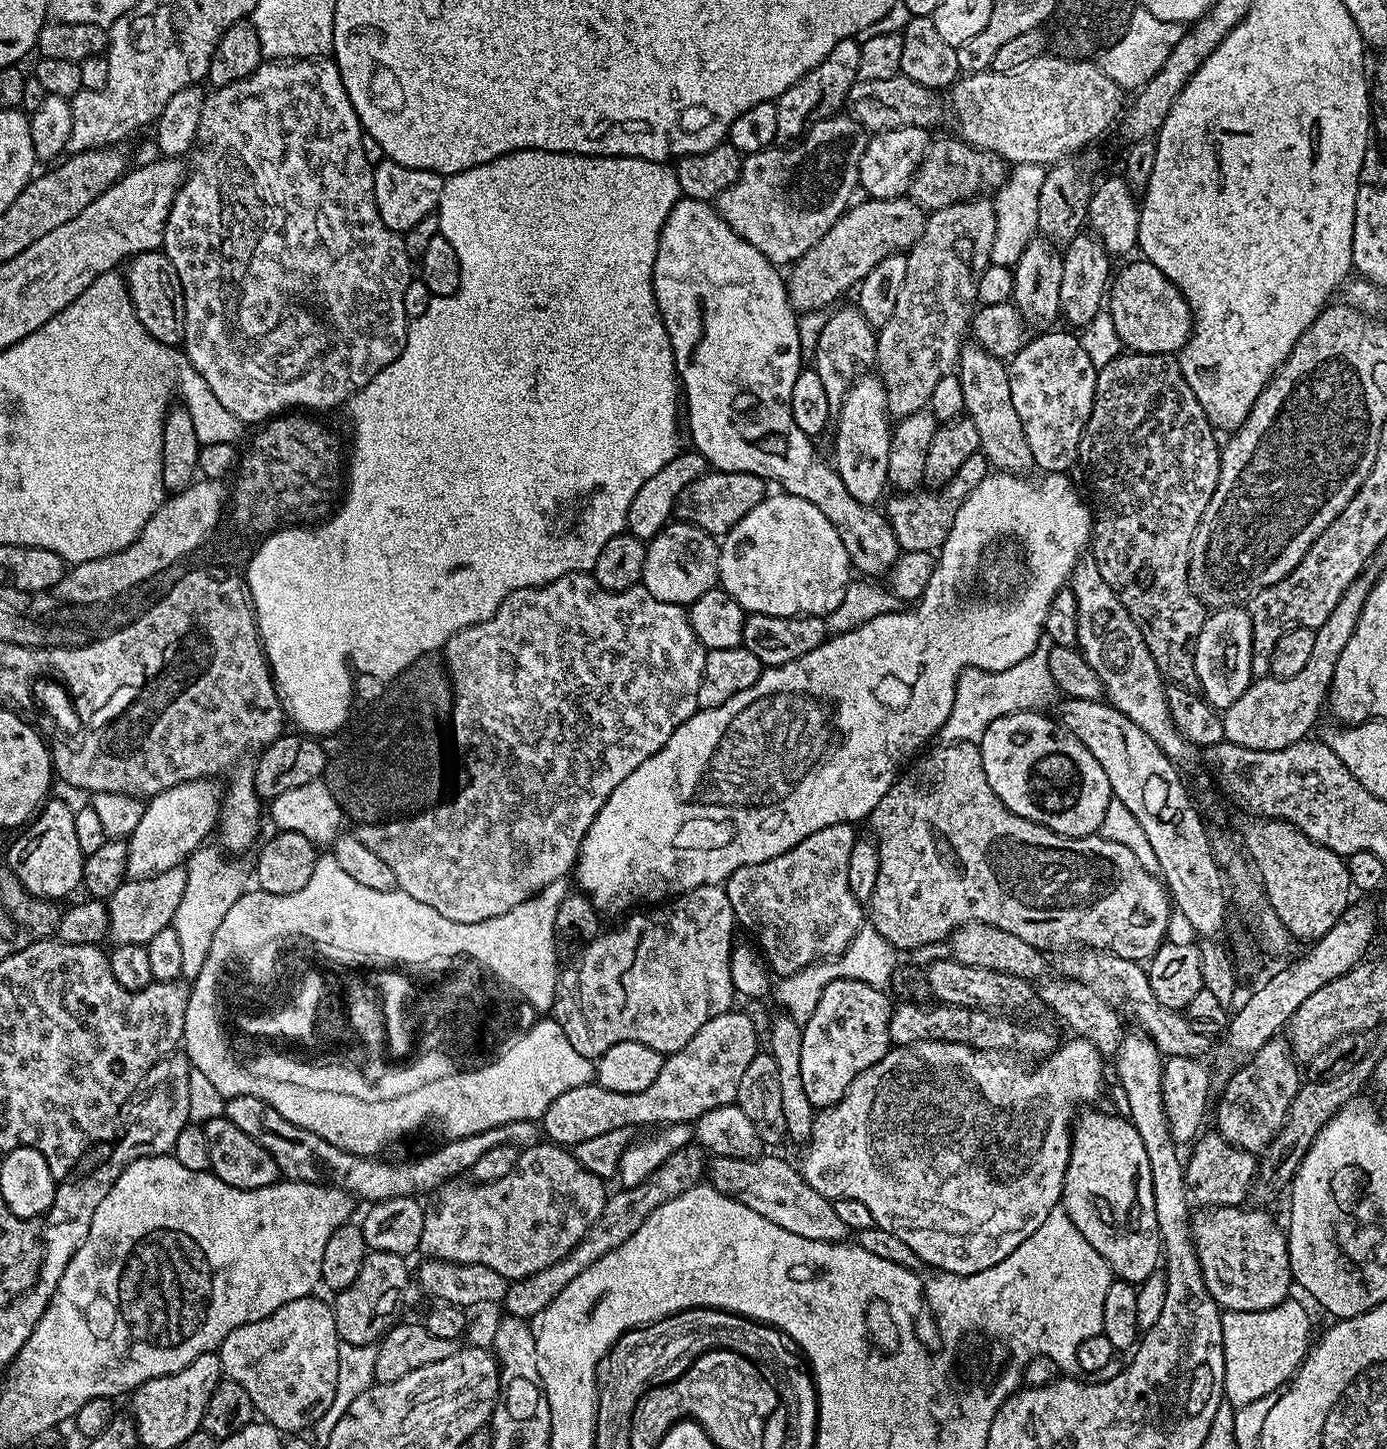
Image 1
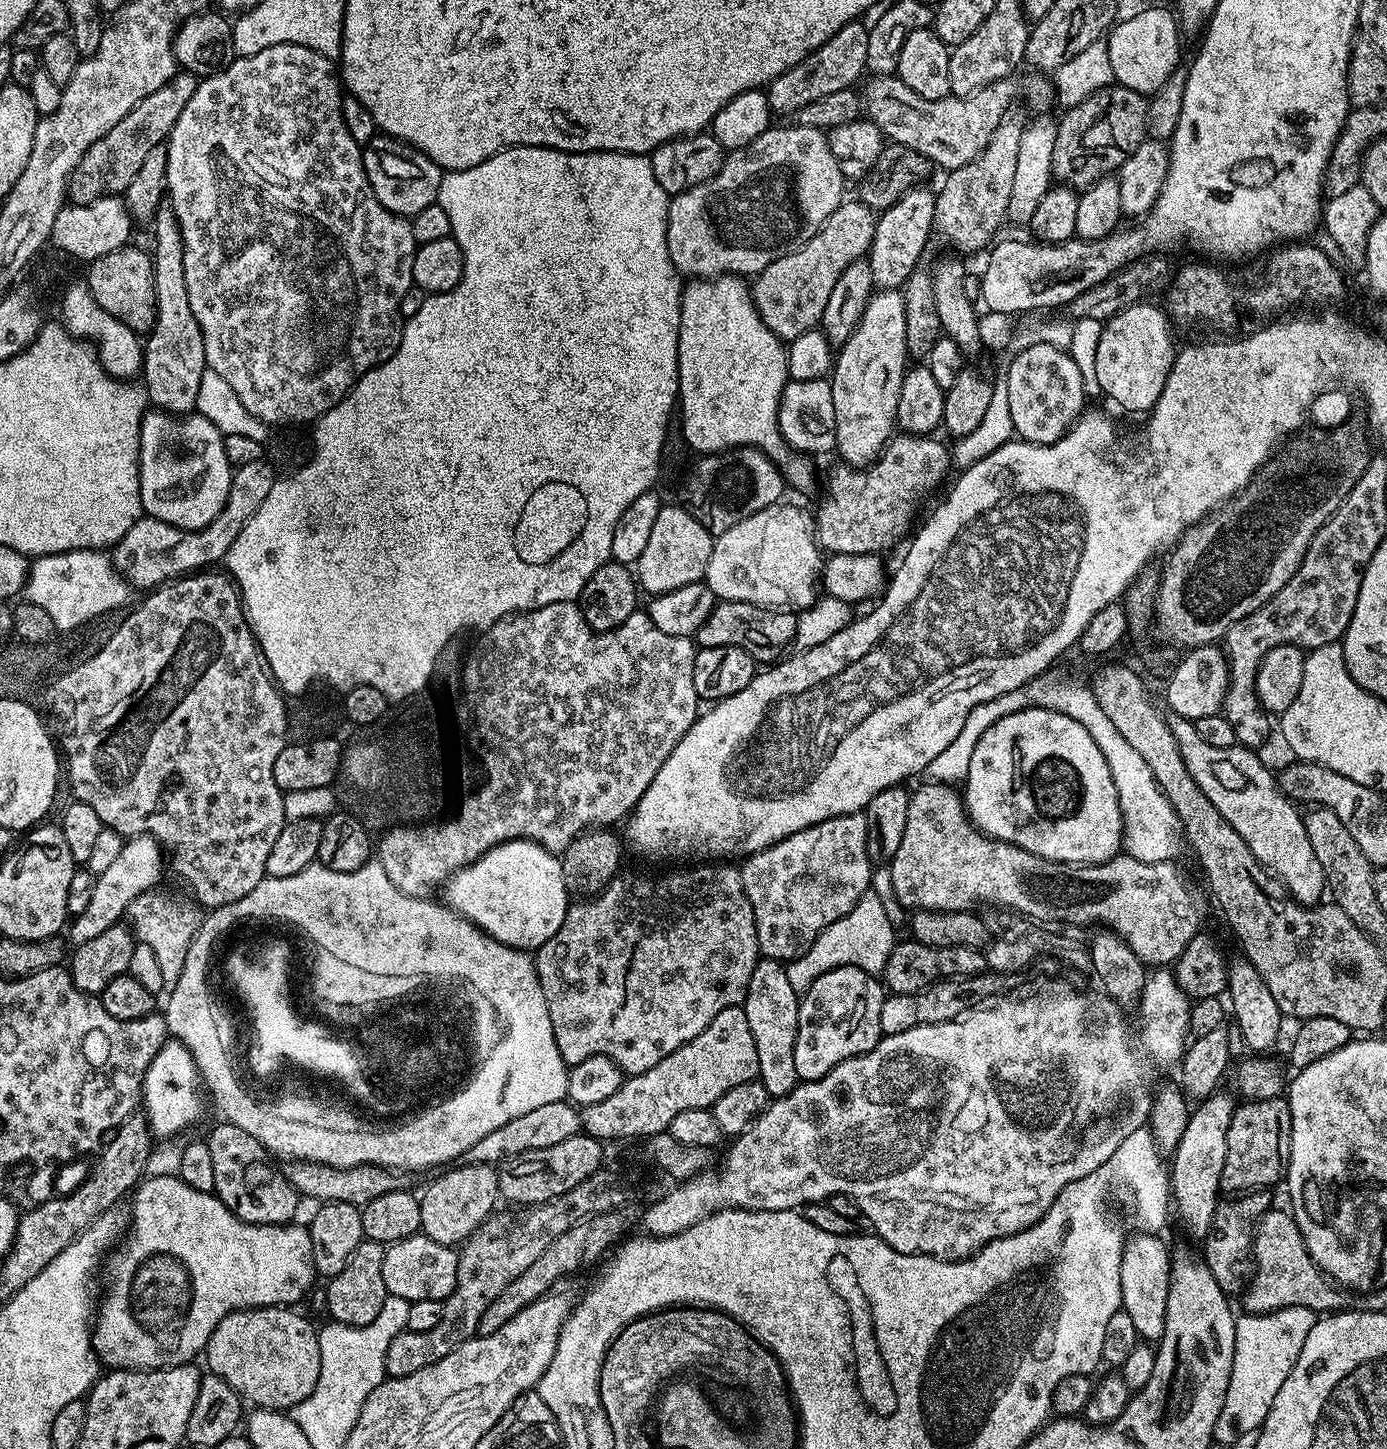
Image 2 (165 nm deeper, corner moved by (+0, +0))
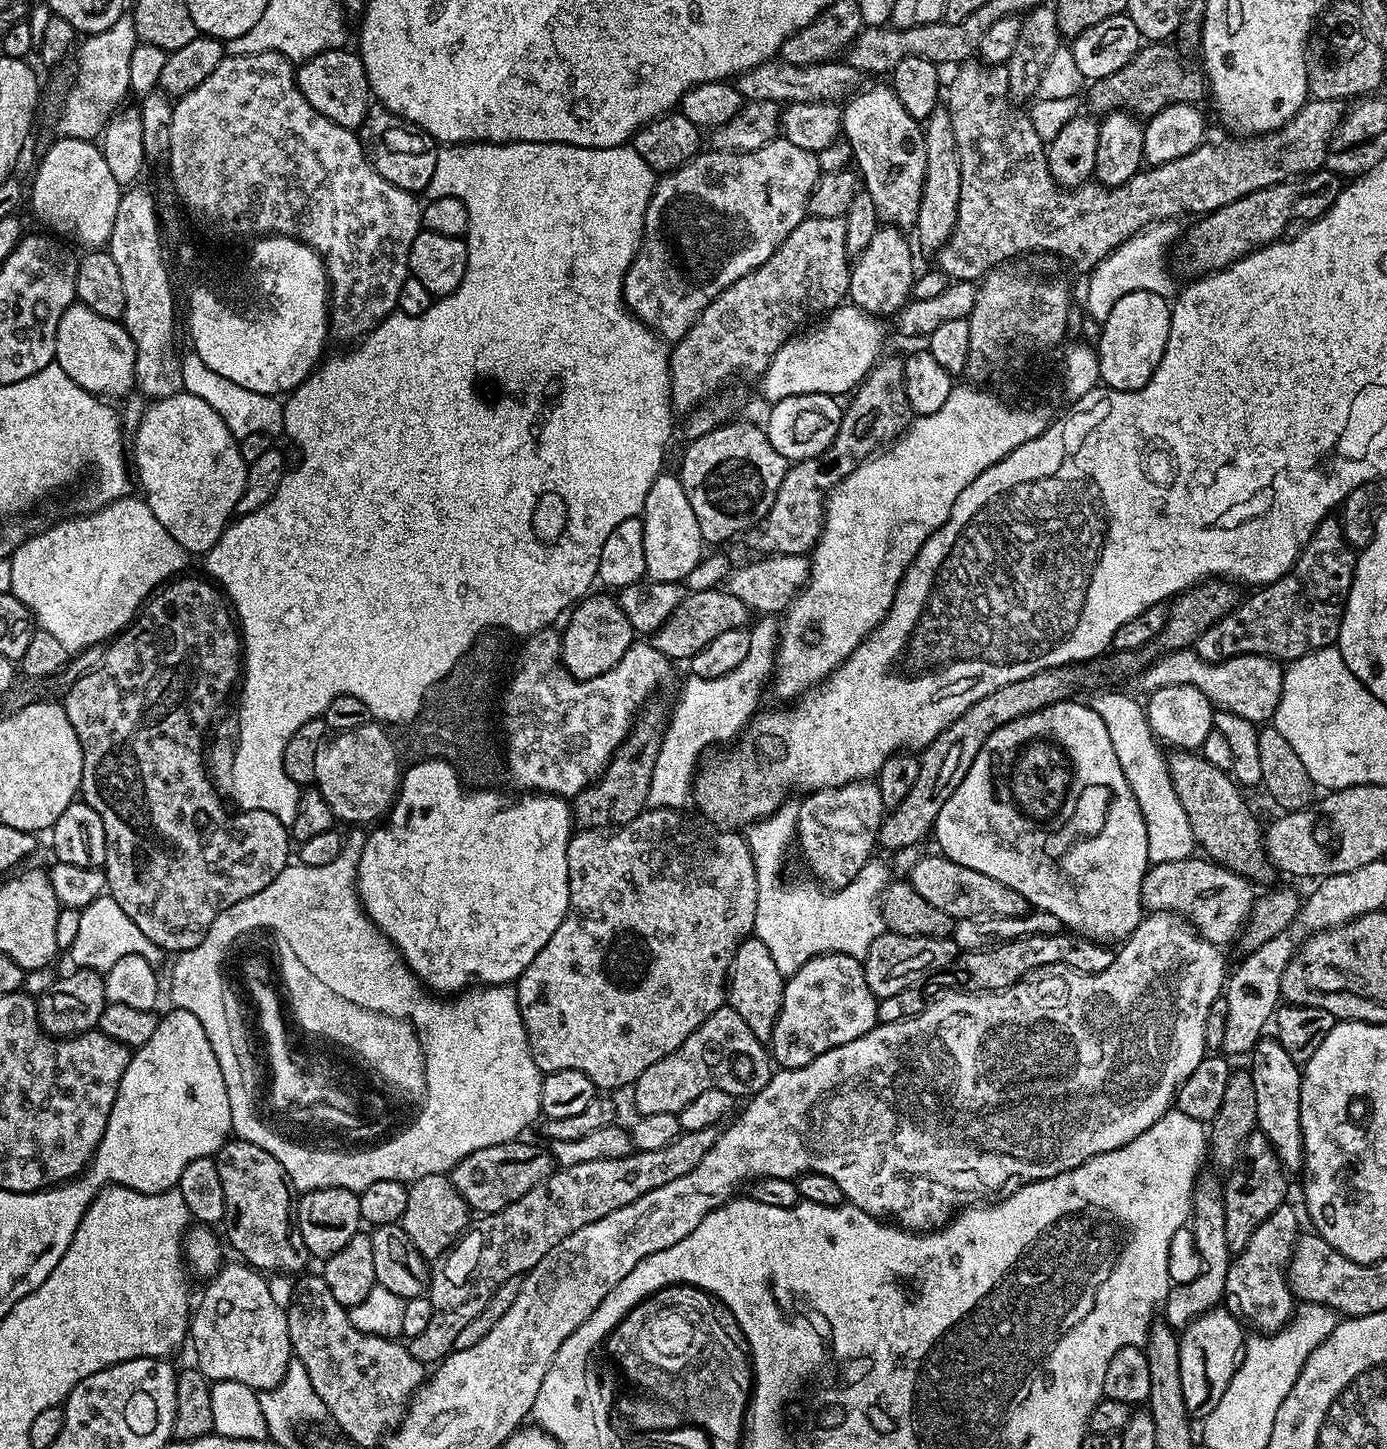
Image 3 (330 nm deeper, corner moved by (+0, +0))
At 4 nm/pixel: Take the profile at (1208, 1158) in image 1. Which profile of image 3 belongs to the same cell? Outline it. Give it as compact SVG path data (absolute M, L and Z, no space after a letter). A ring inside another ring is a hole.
M1288 1202L1278 1206L1278 1210L1274 1210L1274 1214L1270 1214L1270 1218L1266 1218L1266 1222L1254 1230L1250 1242L1246 1242L1242 1251L1235 1253L1228 1265L1223 1307L1249 1329L1252 1327L1260 1334L1280 1331L1294 1315L1294 1297L1288 1285L1288 1263L1292 1261L1292 1251L1302 1235L1301 1213L1297 1212Z

